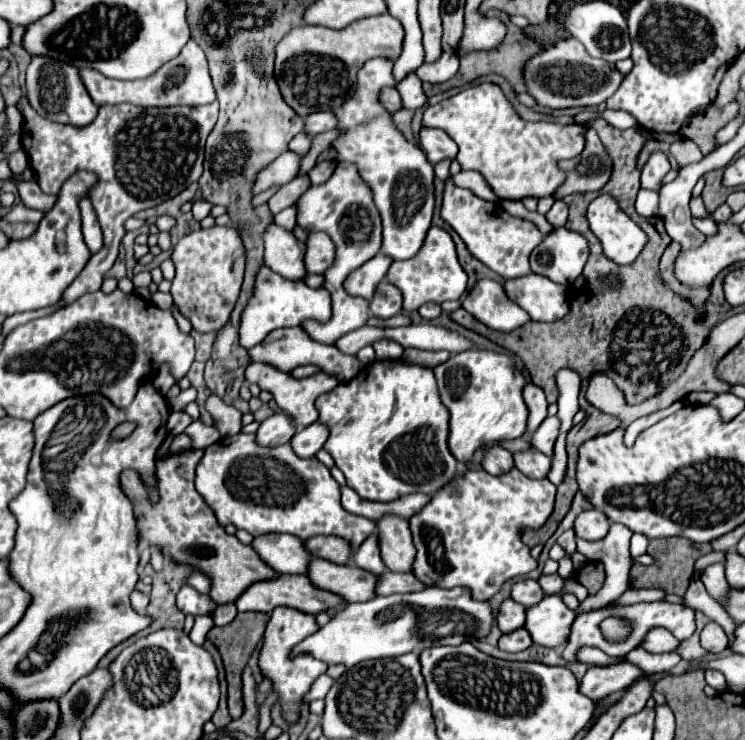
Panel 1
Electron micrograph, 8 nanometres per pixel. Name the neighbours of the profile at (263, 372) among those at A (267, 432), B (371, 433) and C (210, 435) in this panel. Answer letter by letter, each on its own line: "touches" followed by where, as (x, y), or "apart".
A: touches (291, 420)
B: touches (318, 397)
C: apart

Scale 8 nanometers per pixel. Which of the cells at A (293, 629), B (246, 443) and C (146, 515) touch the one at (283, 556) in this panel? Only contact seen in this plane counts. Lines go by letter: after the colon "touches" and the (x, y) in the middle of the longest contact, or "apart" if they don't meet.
A: apart
B: touches (281, 532)
C: touches (264, 560)

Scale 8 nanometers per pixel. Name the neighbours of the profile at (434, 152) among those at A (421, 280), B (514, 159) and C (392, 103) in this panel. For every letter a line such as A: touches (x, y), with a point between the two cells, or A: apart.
A: apart
B: touches (447, 134)
C: apart

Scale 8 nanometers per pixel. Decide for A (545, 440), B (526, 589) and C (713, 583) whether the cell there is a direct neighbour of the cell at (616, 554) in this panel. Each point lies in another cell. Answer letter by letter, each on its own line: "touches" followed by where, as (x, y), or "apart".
A: apart
B: apart
C: apart

